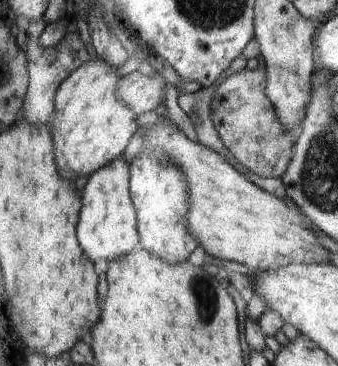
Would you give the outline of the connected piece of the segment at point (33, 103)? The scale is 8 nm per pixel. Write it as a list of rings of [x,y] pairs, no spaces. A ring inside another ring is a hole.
[[[27,31],[21,32],[18,37],[20,47],[27,53],[30,60],[30,91],[26,98],[26,107],[23,117],[32,125],[47,125],[53,122],[57,110],[57,99],[60,86],[78,68],[91,61],[91,54],[87,50],[87,44],[81,39],[77,31],[70,31],[66,37],[57,45],[46,47],[40,39],[27,36]]]

